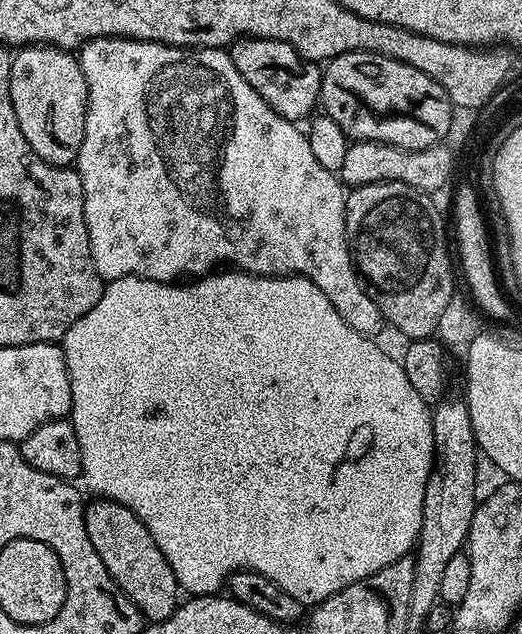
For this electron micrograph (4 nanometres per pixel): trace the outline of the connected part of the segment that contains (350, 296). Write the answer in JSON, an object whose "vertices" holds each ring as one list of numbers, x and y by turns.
{"vertices":[[111,37,109,39,92,39,85,44,80,51,80,62,86,88,88,89,88,101,86,102,86,120,84,121,84,141,80,145,76,170,80,181,84,185,84,217,88,229,90,256,96,265,96,273,103,281,135,275,141,279,154,279,158,283,172,283,181,280,181,275,190,275,186,277,205,276,207,273,221,268,218,267,221,263,230,263,226,265,248,275,303,275,308,281,312,281,312,285,316,285,316,289,320,289,320,293,324,293,324,297,328,297,328,301,332,301,336,313,340,313,340,317,344,317,344,321,348,321,348,325,352,325,352,329,356,329,362,335,377,336,377,331,384,327,384,320,376,301,372,301,372,297,368,297,366,288,354,267,354,260,350,258,350,243,346,240,347,192,344,190,341,178,335,172,324,169,324,165,320,165,320,161,316,161,316,157,312,153,312,145,308,145,306,140,306,131,303,128,298,128,301,126,297,122,280,117,280,113,273,111,268,105,268,101,264,101,264,97,260,97,260,93,256,93,256,89,252,89,252,85,248,85,248,81,244,81,244,77,240,77,236,65,232,65,229,54,225,50,216,47,196,47,193,49,169,47,163,43,140,43,137,39]]}

